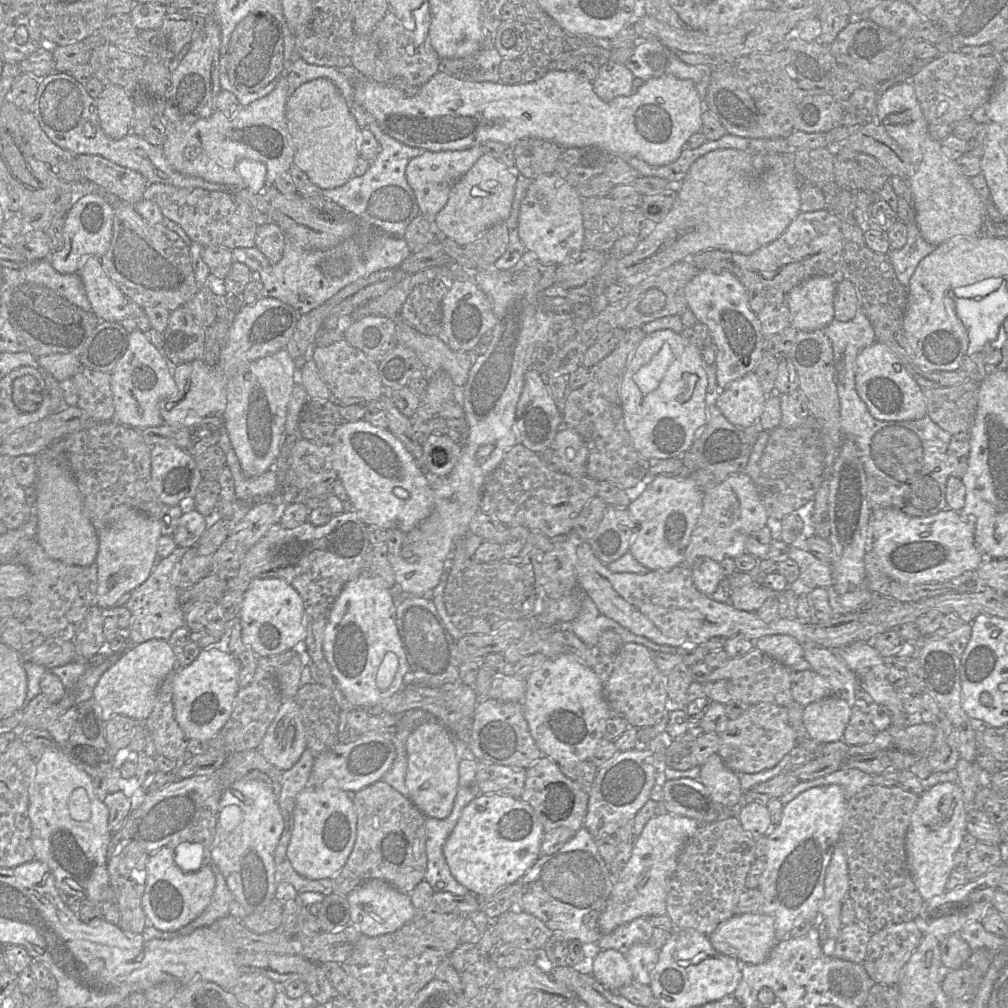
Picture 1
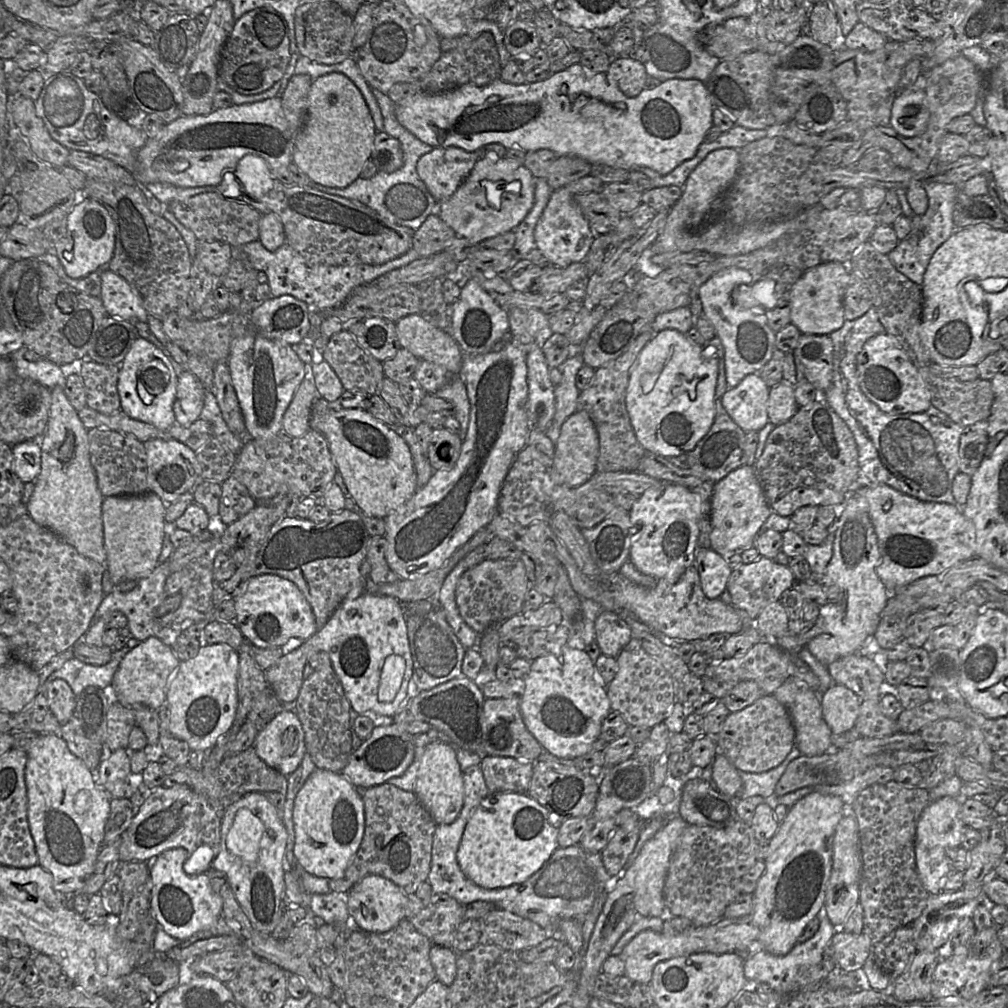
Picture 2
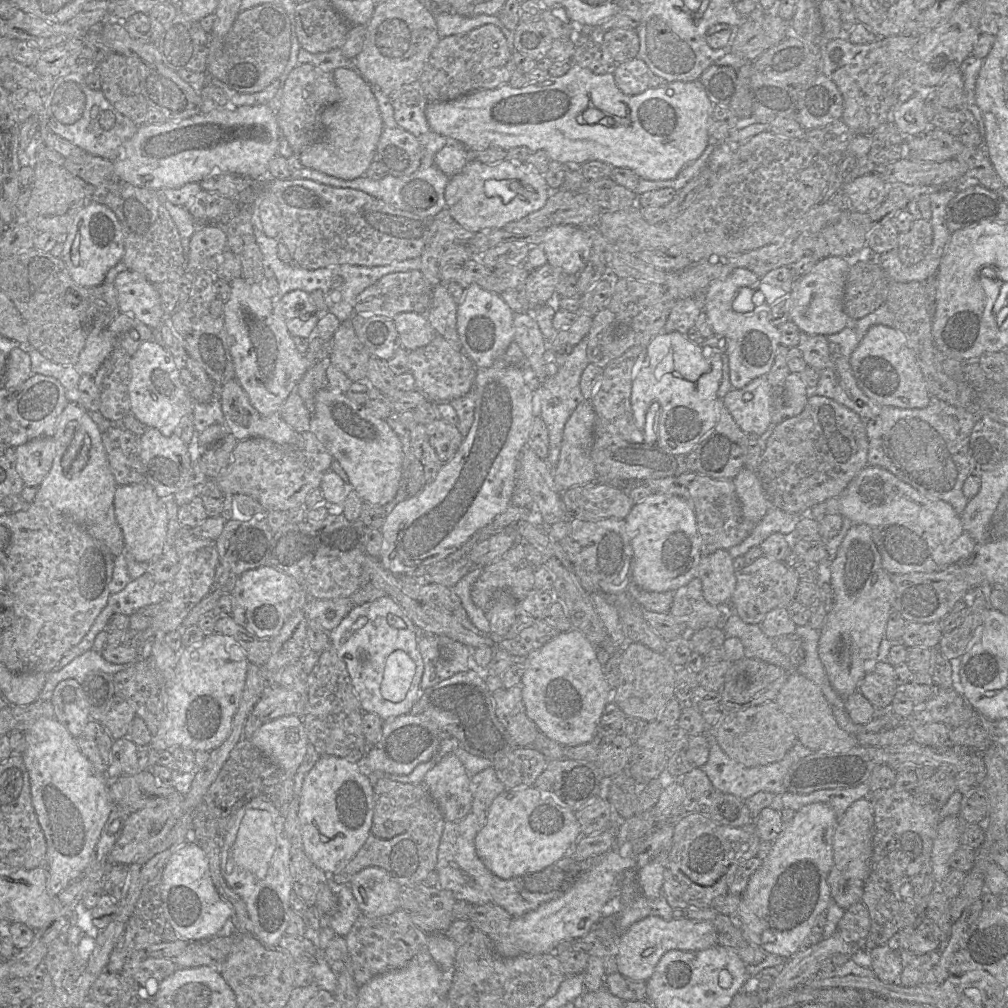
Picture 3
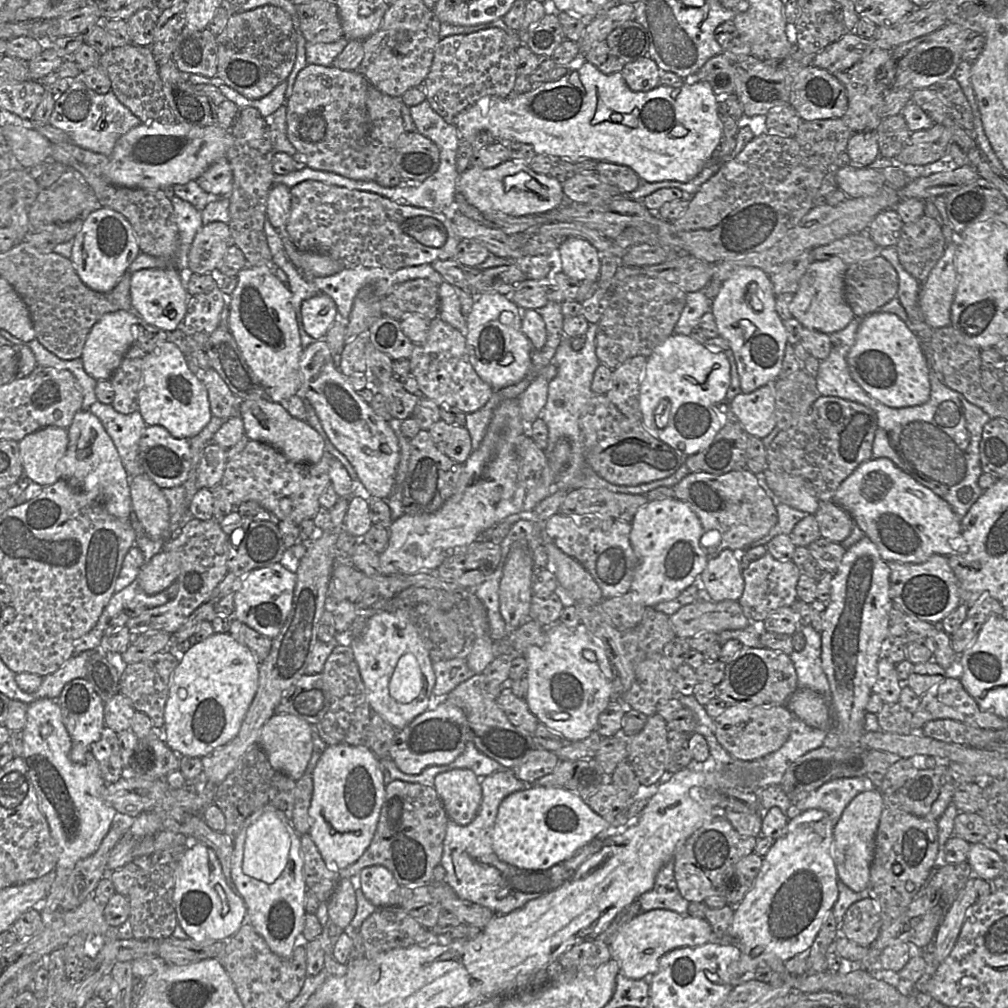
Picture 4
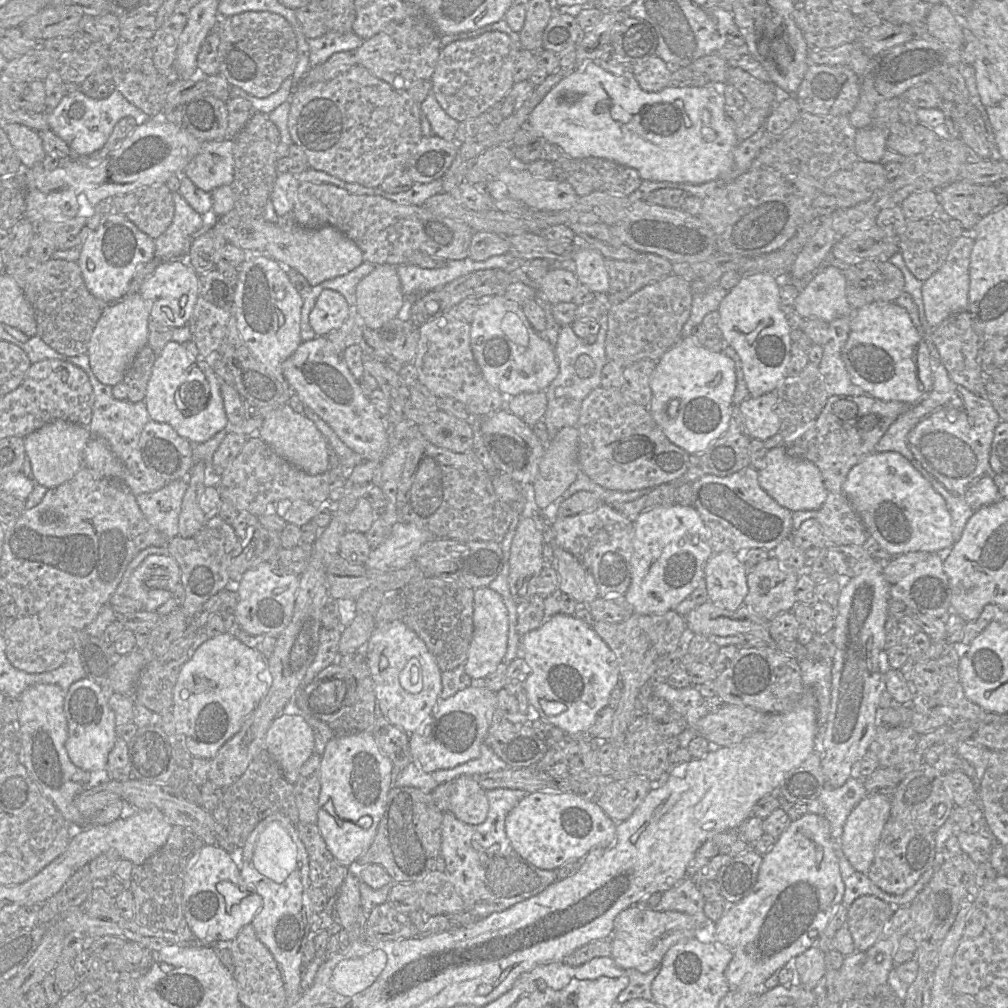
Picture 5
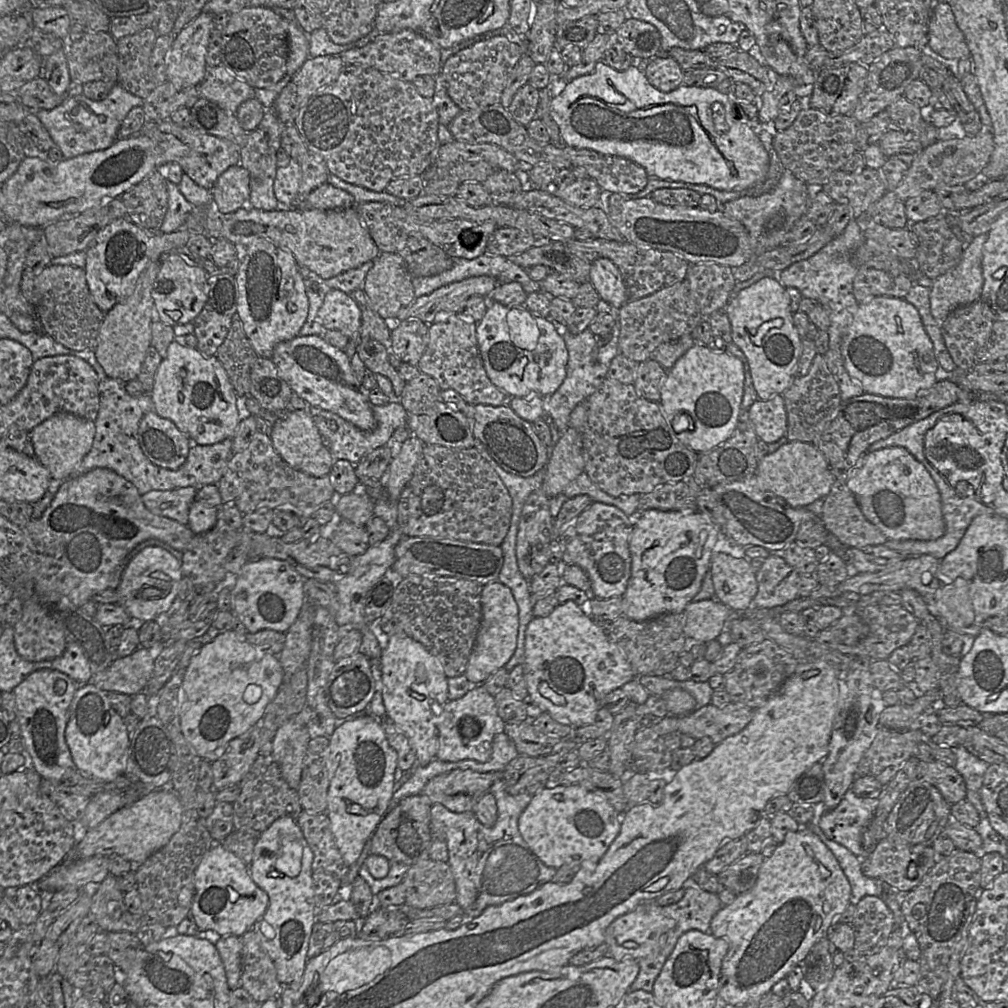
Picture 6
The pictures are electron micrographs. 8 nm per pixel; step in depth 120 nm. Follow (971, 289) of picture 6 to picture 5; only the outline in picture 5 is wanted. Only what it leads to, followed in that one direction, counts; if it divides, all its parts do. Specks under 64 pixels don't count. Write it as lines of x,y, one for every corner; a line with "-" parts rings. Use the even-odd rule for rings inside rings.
966,232
954,240
953,245
943,265
922,285
922,300
924,314
931,328
937,327
950,315
966,310
969,293
969,265
970,256
975,243
972,232

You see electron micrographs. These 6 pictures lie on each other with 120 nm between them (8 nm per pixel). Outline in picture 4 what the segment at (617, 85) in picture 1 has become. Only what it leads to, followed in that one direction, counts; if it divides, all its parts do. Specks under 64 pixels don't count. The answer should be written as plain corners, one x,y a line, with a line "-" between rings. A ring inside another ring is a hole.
643,57
625,64
621,74
632,91
647,92
660,85
659,71
653,59

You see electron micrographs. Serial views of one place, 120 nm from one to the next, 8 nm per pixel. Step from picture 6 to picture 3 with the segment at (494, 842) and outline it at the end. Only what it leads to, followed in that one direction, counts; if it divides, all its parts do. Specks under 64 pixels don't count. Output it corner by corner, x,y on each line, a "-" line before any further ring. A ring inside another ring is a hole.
492,767
472,775
470,785
473,797
471,809
462,820
445,822
434,869
439,877
439,886
451,891
456,901
466,901
472,905
494,904
504,908
512,917
521,917
541,904
564,894
590,869
594,860
577,860
568,851
563,858
539,871
511,879
501,879
494,875
478,857
475,837
486,823
491,803
499,794
506,791
506,788

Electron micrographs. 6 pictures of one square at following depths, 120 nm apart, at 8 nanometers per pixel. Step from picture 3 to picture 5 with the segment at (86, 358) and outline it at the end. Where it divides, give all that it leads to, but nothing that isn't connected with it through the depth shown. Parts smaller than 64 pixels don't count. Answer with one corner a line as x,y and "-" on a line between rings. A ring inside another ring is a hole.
135,293
124,296
102,313
87,349
91,370
101,383
114,386
122,382
136,354
147,345
150,308
151,303

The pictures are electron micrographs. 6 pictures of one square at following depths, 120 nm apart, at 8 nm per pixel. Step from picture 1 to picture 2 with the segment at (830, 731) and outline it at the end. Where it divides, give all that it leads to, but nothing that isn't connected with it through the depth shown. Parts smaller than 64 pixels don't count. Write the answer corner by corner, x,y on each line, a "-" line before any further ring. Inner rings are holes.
833,684
820,695
823,718
832,734
843,734
855,725
863,701
852,690

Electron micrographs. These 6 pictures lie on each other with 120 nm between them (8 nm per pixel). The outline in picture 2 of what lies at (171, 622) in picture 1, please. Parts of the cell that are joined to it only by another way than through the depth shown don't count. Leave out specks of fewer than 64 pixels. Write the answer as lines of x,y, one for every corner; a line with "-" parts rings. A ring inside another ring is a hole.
168,561
159,563
148,576
139,579
138,583
131,591
113,591
112,593
105,594
96,612
95,618
107,618
112,611
121,611
128,619
127,628
130,630
133,638
142,642
149,637
156,637
172,648
181,630
175,630
171,626
163,627
157,622
155,617
157,608
167,598
165,593
165,581
170,574
171,571

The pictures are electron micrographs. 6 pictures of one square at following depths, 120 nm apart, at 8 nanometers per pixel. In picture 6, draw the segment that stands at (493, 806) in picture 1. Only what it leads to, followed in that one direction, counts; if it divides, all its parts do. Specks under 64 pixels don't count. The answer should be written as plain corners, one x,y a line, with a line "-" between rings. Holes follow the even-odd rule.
551,785
532,796
518,819
519,832
532,852
548,867
579,867
584,861
597,862
620,831
621,817
609,802
580,786

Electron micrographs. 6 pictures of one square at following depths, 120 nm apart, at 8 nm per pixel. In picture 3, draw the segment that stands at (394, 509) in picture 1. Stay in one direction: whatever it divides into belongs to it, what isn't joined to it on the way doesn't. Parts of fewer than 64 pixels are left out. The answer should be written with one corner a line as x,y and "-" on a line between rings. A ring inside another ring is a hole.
323,388
315,395
316,409
310,431
326,446
346,472
357,495
373,505
385,506
394,499
402,478
402,445
384,419
364,405
350,400
338,389

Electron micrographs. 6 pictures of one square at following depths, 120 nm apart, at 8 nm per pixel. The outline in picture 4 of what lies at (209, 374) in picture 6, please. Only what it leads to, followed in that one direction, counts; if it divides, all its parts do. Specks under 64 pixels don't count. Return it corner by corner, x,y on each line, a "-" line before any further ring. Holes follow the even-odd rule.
168,340
144,357
138,404
138,411
147,426
160,425
174,438
191,439
200,433
213,416
205,385
190,370
187,357
179,347

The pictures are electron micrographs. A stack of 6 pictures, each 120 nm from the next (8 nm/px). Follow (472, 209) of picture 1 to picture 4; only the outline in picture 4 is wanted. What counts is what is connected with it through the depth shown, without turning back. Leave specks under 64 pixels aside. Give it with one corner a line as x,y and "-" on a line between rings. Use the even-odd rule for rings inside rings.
509,159
493,168
471,165
460,173
457,192
482,212
503,212
512,216
542,214
565,201
562,183
547,174
534,172
527,164

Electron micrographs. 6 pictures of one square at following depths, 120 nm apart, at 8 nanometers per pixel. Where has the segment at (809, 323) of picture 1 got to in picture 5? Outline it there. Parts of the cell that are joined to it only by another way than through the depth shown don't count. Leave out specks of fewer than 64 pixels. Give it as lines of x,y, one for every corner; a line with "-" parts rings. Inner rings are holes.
826,265
815,272
799,290
794,311
804,319
830,322
853,313
846,296
844,272

